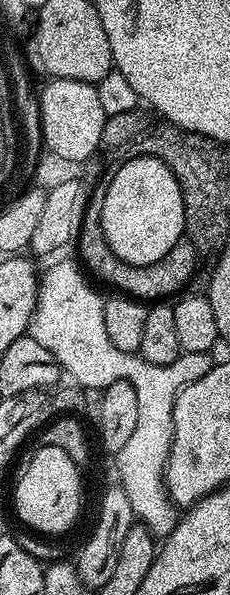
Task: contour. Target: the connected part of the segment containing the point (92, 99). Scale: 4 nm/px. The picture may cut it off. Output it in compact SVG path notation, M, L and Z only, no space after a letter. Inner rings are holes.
M52 78L40 90L41 141L66 162L82 162L99 153L101 133L104 131L107 114L100 106L97 88L93 82Z

